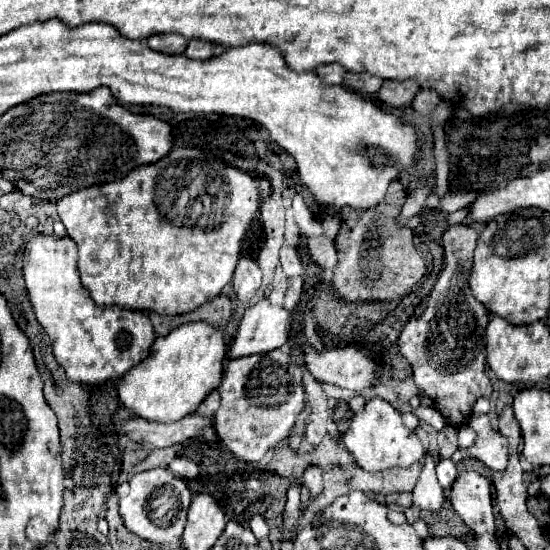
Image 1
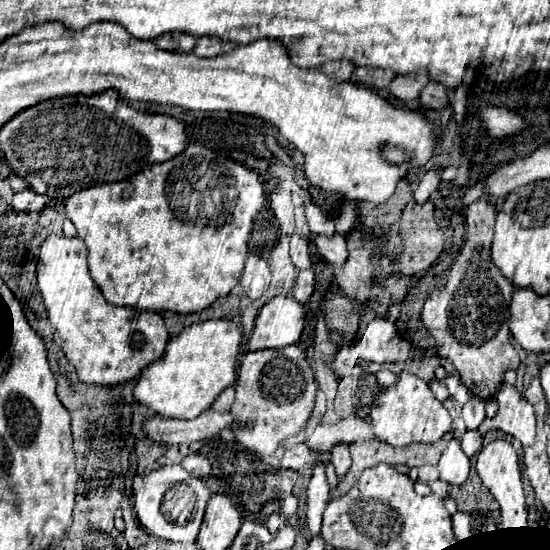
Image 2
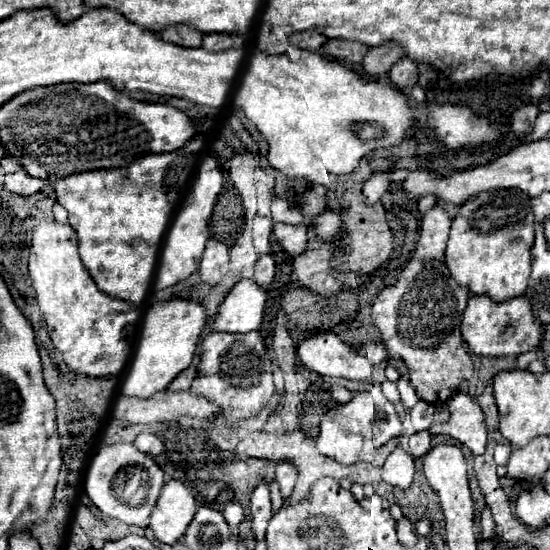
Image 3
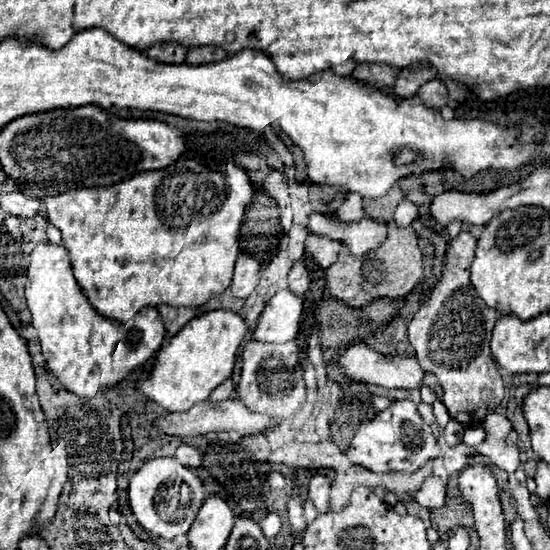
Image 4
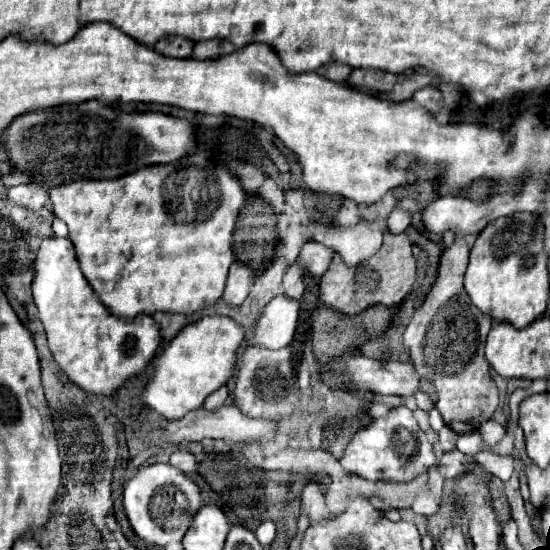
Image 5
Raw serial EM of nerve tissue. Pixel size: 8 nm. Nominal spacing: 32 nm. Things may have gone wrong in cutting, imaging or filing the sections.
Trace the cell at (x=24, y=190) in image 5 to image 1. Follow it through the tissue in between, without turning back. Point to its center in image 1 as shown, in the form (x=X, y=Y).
(x=18, y=203)

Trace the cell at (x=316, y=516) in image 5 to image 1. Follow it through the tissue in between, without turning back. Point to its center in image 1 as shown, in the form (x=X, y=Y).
(x=312, y=478)

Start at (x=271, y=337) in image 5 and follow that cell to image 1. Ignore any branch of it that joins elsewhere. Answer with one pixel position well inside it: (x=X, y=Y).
(x=265, y=328)

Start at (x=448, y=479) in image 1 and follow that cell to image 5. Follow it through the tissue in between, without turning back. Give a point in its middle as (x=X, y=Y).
(x=452, y=464)

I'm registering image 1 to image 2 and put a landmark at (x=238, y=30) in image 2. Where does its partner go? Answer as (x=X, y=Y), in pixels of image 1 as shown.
(x=231, y=33)

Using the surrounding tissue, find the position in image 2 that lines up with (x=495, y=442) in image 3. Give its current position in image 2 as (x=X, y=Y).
(x=545, y=435)

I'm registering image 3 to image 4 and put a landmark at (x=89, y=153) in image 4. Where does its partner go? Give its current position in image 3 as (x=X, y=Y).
(x=98, y=133)

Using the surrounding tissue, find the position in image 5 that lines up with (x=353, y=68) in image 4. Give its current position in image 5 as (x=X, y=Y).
(x=347, y=75)

